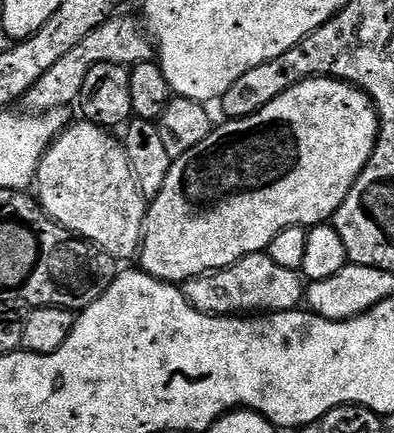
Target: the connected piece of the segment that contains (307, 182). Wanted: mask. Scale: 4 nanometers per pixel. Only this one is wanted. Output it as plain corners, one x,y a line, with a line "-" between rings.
309,78
288,88
288,92
276,96
272,104
264,104
260,112
247,118
232,118
221,124
223,126
215,125
210,135
200,140
200,144
192,148
192,152
184,152
184,156
171,161
168,180
164,180
164,188
160,188
158,195
149,203
146,223
142,226
142,245
136,255
136,262
145,274
150,274
162,282
184,284
189,278
208,274
212,270
223,270
236,264
244,256
269,251
272,240
276,240
276,236
284,232
284,228
321,226
327,220
333,219
340,204
344,204
352,184
356,184
360,172
368,164
374,145
378,142
378,111
374,109
370,96
357,86
342,82
339,78

